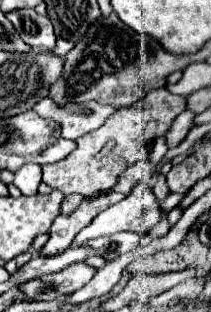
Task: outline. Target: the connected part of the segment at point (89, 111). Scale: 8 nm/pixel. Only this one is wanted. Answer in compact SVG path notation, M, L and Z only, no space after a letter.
M45 97L45 99L41 99L41 101L37 101L37 105L33 105L33 111L35 113L39 113L41 117L53 117L55 121L59 121L61 123L61 135L65 137L65 139L77 139L77 137L81 137L81 135L85 135L85 133L89 133L89 131L95 131L95 129L99 129L103 123L105 123L105 119L115 111L111 105L99 105L99 103L83 103L83 107L79 107L79 105L67 105L67 107L55 107L55 103L51 103L51 99L49 97Z

